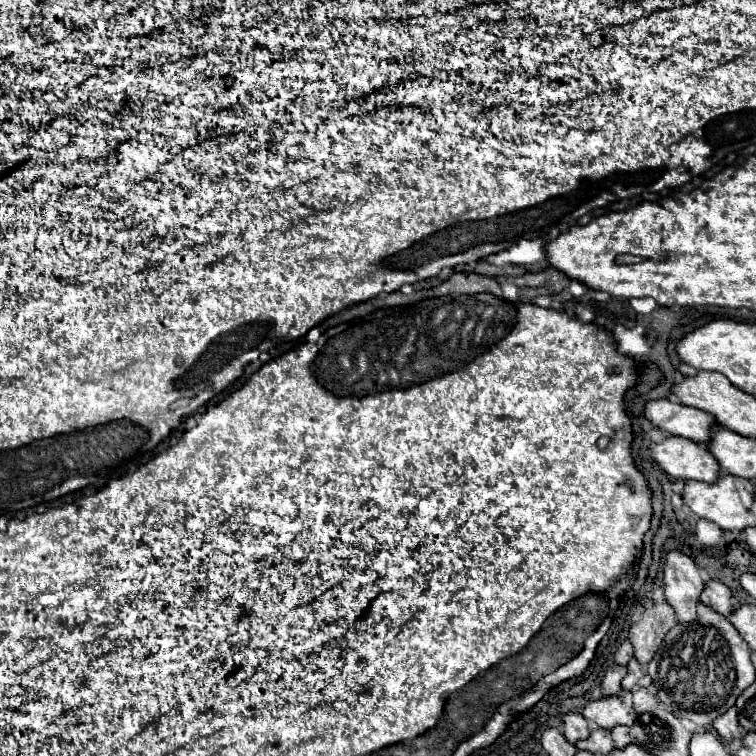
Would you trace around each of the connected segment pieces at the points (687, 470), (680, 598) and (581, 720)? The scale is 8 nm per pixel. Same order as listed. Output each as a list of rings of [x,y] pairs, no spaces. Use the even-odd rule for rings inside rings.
[[[668,436],[666,440],[652,444],[650,458],[676,480],[714,482],[720,472],[718,462],[710,456],[706,446],[678,436]]]
[[[672,550],[666,554],[662,572],[664,596],[666,602],[676,610],[678,622],[696,620],[696,604],[700,600],[700,592],[704,590],[704,582],[694,560],[678,550]]]
[[[568,712],[564,714],[564,736],[568,738],[568,742],[576,742],[582,740],[584,736],[588,736],[588,722],[580,712]]]

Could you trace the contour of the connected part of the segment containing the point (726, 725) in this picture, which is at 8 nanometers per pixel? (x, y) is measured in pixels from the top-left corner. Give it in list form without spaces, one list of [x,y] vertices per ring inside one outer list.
[[[732,706],[732,708],[728,708],[724,714],[720,714],[720,716],[714,720],[712,726],[716,728],[716,732],[720,734],[720,738],[722,738],[724,742],[730,742],[730,740],[738,738],[738,736],[740,736],[740,724],[738,724],[738,712],[736,712],[736,708]]]

